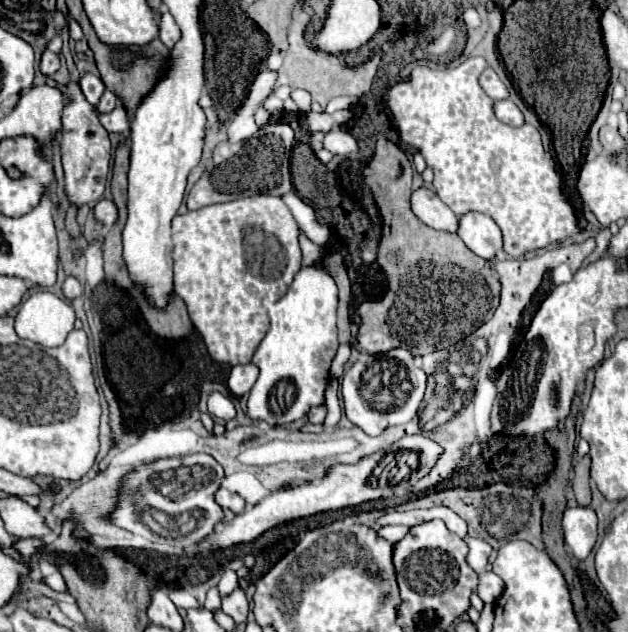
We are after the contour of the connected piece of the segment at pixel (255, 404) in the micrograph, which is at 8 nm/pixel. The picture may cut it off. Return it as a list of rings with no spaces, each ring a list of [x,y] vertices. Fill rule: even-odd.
[[[303,267],[291,287],[287,289],[287,293],[283,297],[277,299],[277,303],[269,309],[269,317],[271,317],[271,329],[267,331],[267,335],[263,337],[261,345],[257,347],[255,355],[253,355],[253,363],[259,367],[259,379],[253,385],[251,393],[249,393],[249,409],[247,415],[251,419],[257,421],[265,421],[269,425],[287,425],[293,421],[299,421],[301,417],[307,415],[307,411],[311,407],[319,407],[325,403],[325,389],[327,383],[331,379],[331,363],[337,355],[339,349],[339,339],[337,339],[337,285],[333,281],[333,277],[329,273],[325,273],[321,267]],[[283,379],[291,379],[297,387],[293,401],[289,403],[289,399],[281,399],[273,397],[273,389],[283,381]]]

